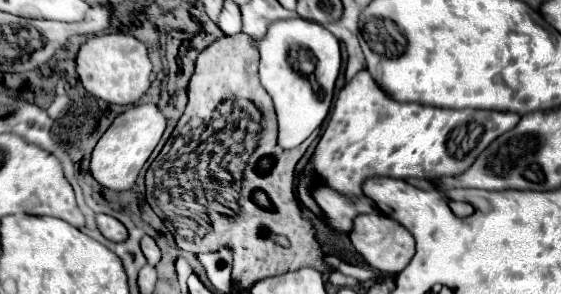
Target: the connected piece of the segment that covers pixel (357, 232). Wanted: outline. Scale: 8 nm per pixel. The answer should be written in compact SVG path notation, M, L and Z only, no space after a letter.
M360 214L360 216L356 216L354 222L352 222L350 240L352 240L354 248L364 256L364 260L372 268L376 268L384 274L390 274L390 276L400 274L414 256L412 234L404 226L400 226L398 222L394 222L386 216L380 216L380 214Z

